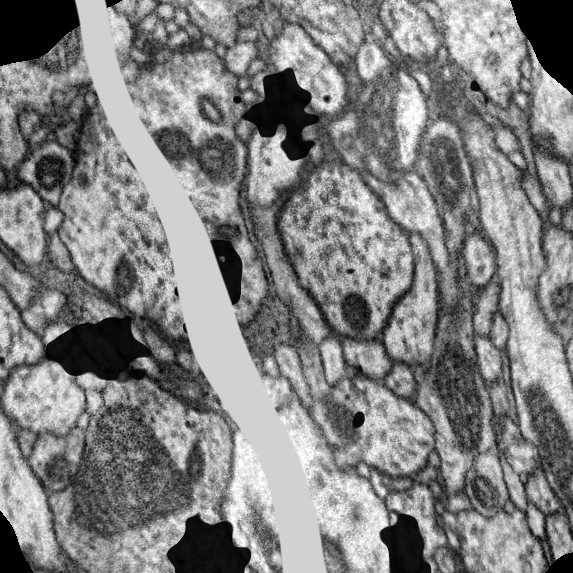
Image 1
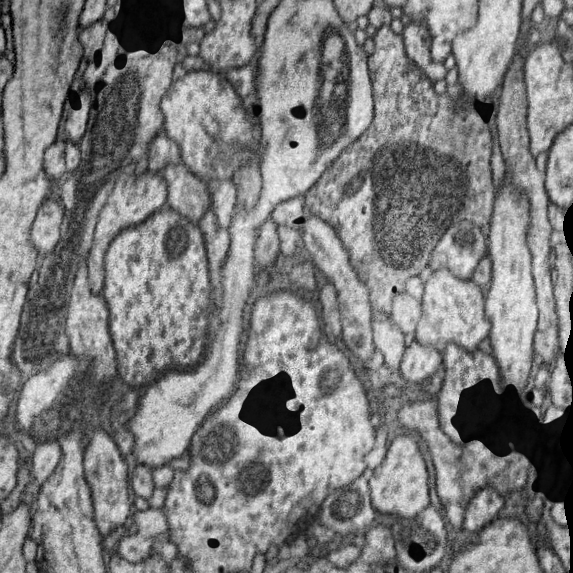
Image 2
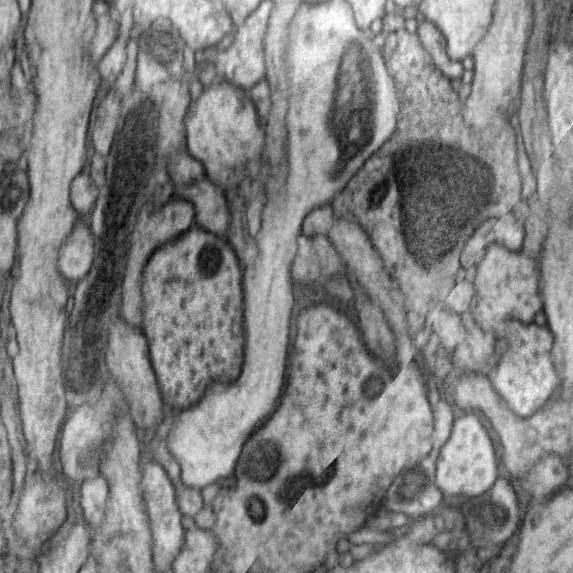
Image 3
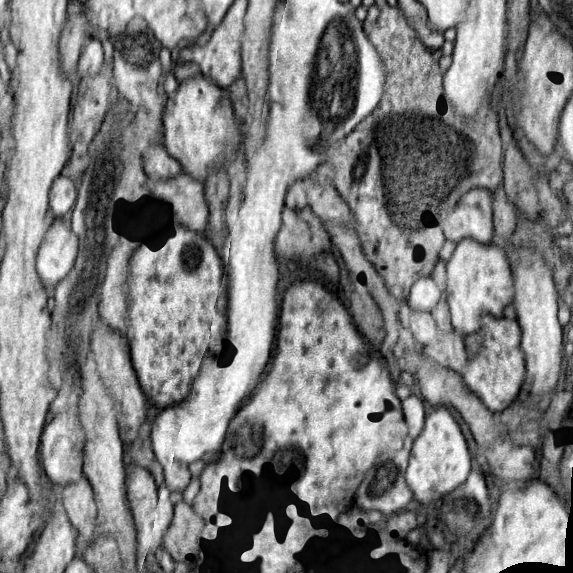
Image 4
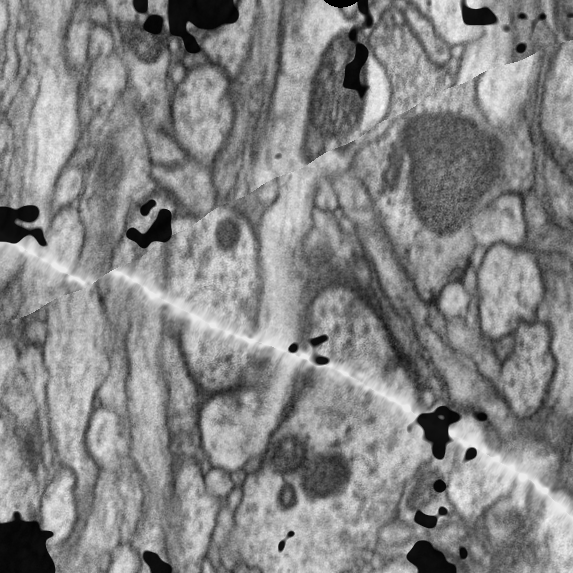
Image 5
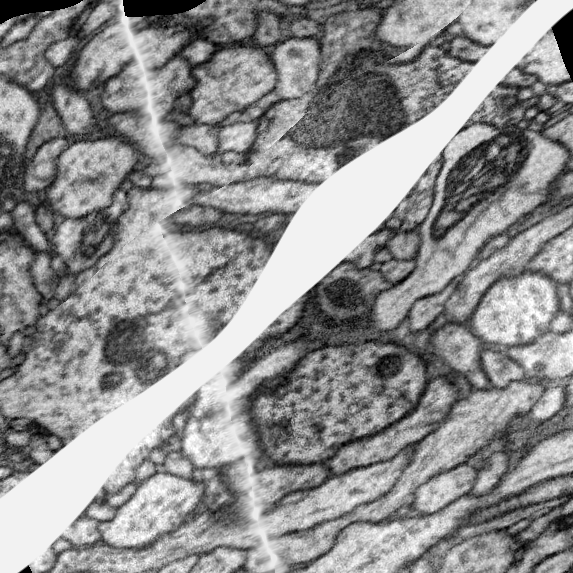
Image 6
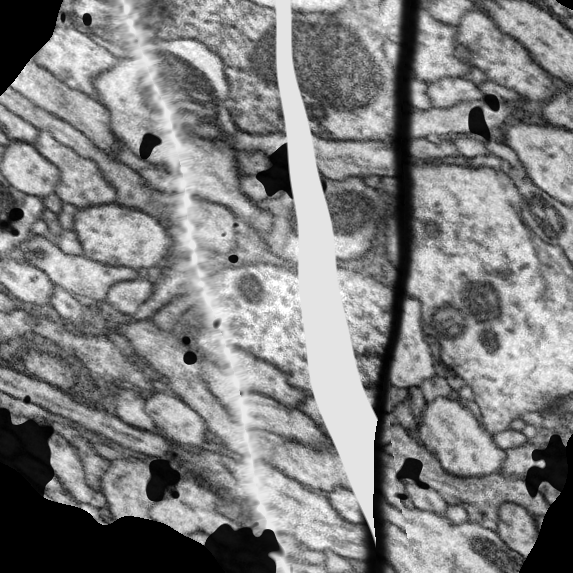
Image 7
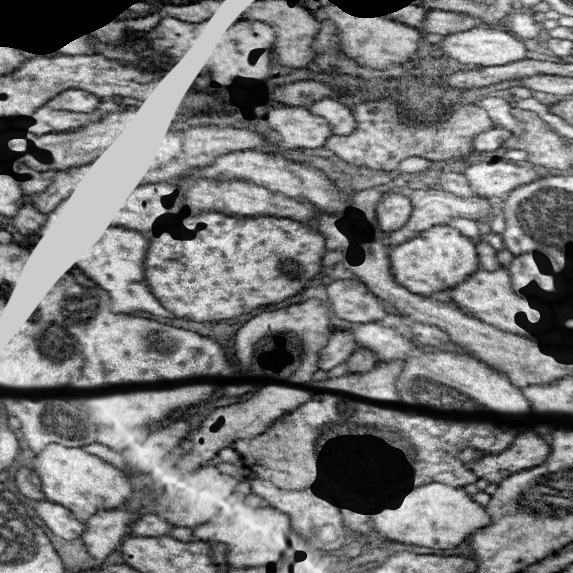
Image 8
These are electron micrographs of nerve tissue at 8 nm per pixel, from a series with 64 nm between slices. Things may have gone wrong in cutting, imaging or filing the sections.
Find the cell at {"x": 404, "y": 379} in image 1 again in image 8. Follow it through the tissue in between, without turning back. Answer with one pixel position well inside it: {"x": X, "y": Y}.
{"x": 392, "y": 213}

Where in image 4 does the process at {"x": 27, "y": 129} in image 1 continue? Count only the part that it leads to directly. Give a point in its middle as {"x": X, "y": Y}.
{"x": 403, "y": 524}

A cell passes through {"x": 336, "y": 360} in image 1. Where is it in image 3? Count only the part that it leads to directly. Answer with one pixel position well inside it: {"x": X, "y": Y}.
{"x": 256, "y": 200}

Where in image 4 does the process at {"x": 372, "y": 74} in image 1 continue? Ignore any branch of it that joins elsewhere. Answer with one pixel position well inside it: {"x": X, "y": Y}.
{"x": 79, "y": 501}

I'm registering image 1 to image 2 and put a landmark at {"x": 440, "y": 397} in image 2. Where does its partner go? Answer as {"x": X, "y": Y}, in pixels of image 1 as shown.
{"x": 23, "y": 313}

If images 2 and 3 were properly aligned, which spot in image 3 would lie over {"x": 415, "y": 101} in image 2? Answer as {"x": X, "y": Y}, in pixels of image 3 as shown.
{"x": 435, "y": 103}

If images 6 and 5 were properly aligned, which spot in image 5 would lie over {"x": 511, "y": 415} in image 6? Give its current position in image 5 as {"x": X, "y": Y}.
{"x": 112, "y": 153}

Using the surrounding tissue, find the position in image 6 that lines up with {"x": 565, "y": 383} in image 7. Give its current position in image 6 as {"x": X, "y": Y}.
{"x": 27, "y": 409}

